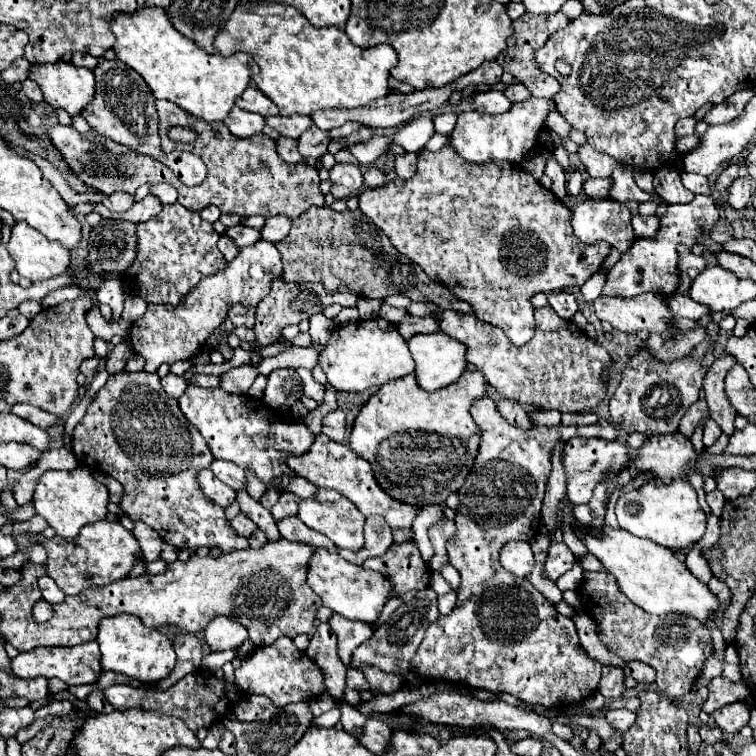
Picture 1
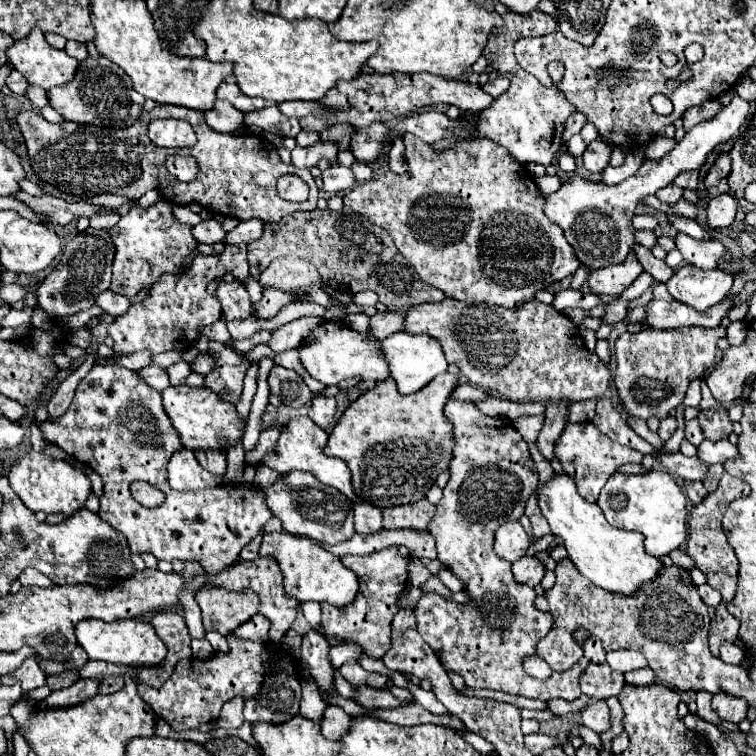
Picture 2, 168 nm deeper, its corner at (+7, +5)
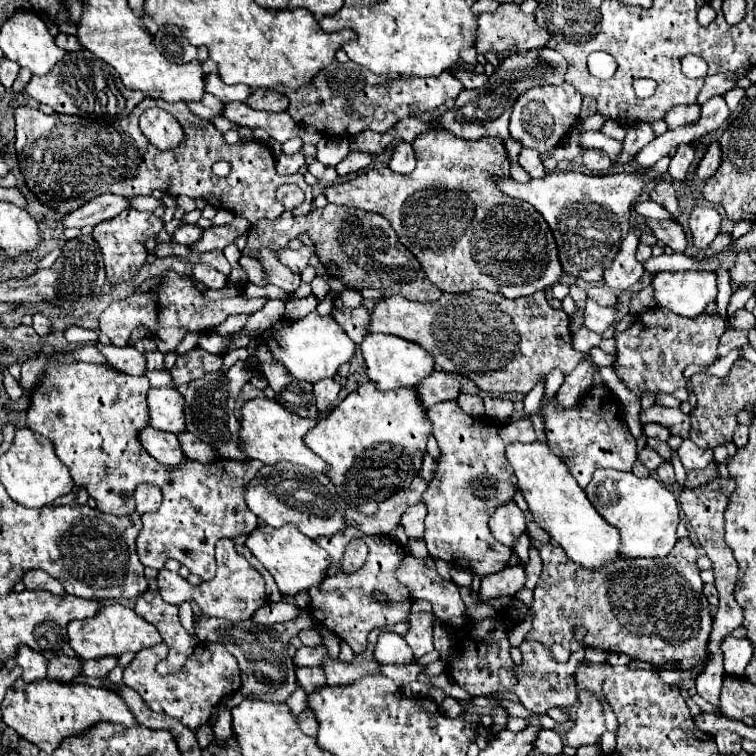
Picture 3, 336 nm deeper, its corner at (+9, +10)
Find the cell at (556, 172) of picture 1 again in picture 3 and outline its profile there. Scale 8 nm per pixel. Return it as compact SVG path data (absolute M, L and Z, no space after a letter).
M545 84L545 86L529 88L513 104L513 112L509 120L511 138L521 142L523 148L533 148L541 154L553 150L557 142L569 132L569 128L577 122L581 98L583 96L571 84L559 84L559 86Z

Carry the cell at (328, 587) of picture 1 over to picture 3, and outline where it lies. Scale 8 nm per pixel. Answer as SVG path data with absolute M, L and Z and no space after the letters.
M285 524L281 528L257 528L247 538L245 546L253 552L253 556L271 572L283 596L297 596L299 592L307 592L313 586L323 582L325 572L331 568L329 554L317 546L315 540L303 536L299 528L293 524Z

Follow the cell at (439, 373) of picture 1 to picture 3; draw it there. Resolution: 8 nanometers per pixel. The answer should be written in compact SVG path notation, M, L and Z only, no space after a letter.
M367 334L359 344L365 358L365 372L377 384L379 390L397 390L403 386L415 386L419 380L427 378L435 370L435 360L425 348L419 344L411 344L409 340L401 340L391 334Z

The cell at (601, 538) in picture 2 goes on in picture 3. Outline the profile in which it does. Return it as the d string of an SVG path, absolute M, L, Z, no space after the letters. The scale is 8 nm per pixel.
M537 440L531 444L509 444L505 456L515 470L519 480L517 484L529 504L533 520L567 552L573 562L595 572L607 566L607 562L623 558L619 556L619 530L613 524L607 524L603 516L599 516L599 512L587 500L585 490L579 488L579 484L573 480L565 462L557 458L547 444Z

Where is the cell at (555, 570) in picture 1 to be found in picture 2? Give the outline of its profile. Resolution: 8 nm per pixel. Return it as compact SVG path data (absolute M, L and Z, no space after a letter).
M521 557L519 561L513 563L513 579L521 585L535 587L541 583L543 575L545 575L545 567L535 557Z

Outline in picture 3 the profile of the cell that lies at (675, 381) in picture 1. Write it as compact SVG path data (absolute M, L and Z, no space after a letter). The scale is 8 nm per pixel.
M655 308L645 312L633 326L623 332L615 332L617 360L613 364L619 380L637 396L645 392L659 392L675 396L679 402L689 400L689 392L685 388L683 370L689 364L711 366L719 360L719 338L727 330L727 322L717 316L679 316L675 312L667 312L665 308Z

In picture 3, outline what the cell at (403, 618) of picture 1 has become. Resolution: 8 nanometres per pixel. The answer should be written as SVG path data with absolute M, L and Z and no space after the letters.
M323 644L317 648L303 646L297 650L293 662L297 666L321 666L323 660L327 660L327 658L329 658L329 652L327 652L327 646L323 646Z

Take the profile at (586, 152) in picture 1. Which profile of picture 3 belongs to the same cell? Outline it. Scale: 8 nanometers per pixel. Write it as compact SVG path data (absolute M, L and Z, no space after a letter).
M587 150L583 152L583 164L589 170L607 170L613 162L609 160L609 156L603 150Z

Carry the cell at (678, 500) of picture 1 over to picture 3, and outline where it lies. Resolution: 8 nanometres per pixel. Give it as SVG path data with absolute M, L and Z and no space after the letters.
M613 468L597 470L585 488L595 510L621 532L621 552L627 558L663 558L677 542L679 504L673 490L655 476L639 478Z

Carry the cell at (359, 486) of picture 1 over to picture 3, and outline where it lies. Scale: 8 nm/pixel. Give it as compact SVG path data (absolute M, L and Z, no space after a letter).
M253 398L249 400L243 410L241 410L243 418L241 418L241 436L239 440L245 444L243 452L249 456L249 458L255 458L255 460L261 460L263 464L277 464L281 460L287 460L291 464L301 464L301 466L307 466L311 472L323 472L327 474L329 472L329 466L323 458L319 458L317 454L313 454L303 436L315 428L317 420L311 420L311 418L301 418L299 414L293 414L293 412L287 412L281 404L277 404L275 400L269 400L269 398Z

